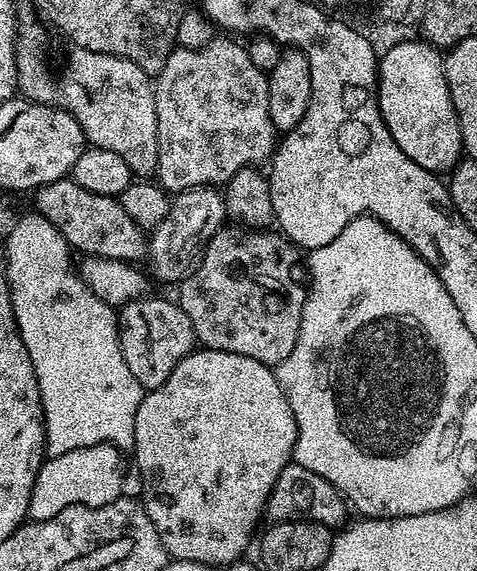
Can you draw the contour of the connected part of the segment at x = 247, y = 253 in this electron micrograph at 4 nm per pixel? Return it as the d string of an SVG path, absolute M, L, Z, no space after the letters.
M237 225L216 231L201 252L196 268L189 272L186 279L181 280L179 302L183 313L191 317L197 343L202 348L239 353L270 365L282 363L291 349L295 349L301 324L301 310L297 308L297 303L305 303L305 299L297 299L297 288L293 287L293 279L289 279L289 259L293 259L298 248L284 235L272 235L271 232L269 229L242 229Z

